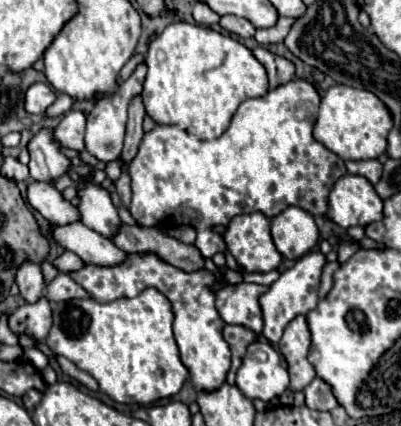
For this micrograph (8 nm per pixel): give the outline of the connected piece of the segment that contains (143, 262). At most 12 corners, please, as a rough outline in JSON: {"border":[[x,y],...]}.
{"border":[[154,254],[72,272],[110,302],[160,290],[196,392],[226,382],[230,348],[208,286]]}

